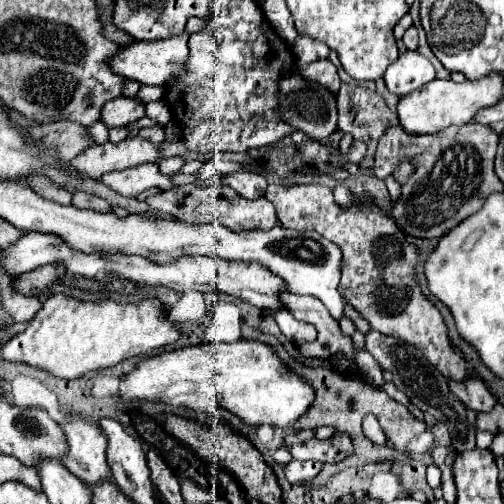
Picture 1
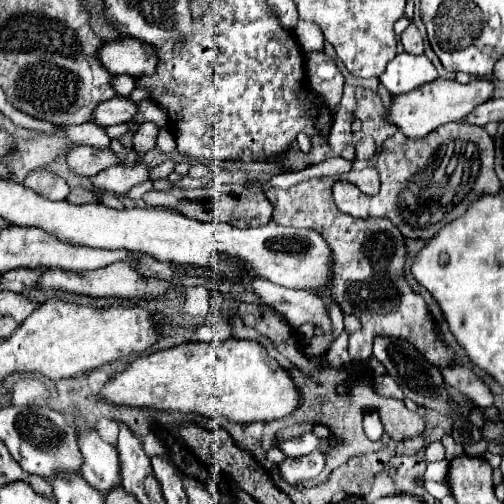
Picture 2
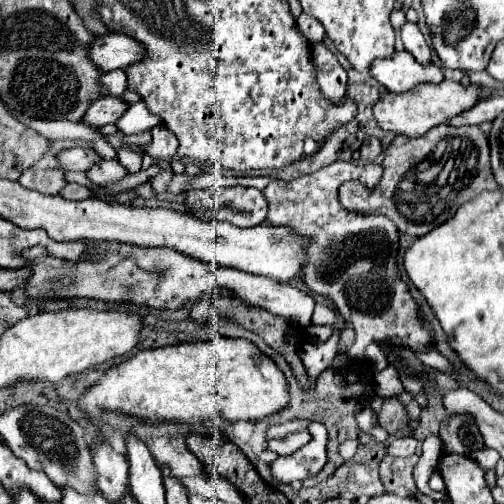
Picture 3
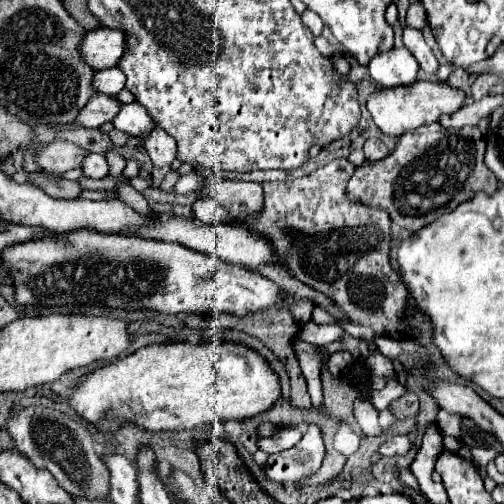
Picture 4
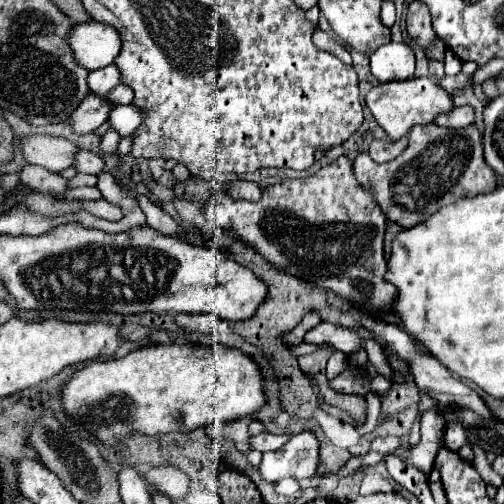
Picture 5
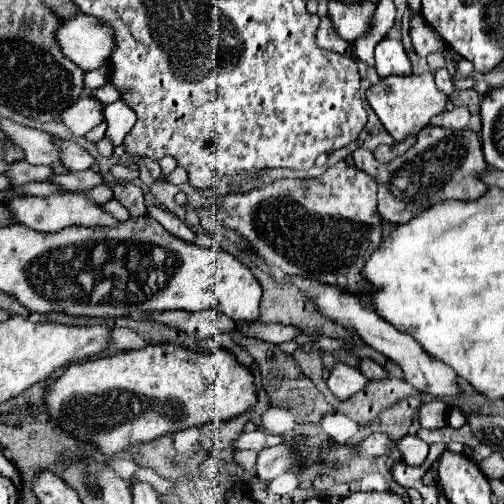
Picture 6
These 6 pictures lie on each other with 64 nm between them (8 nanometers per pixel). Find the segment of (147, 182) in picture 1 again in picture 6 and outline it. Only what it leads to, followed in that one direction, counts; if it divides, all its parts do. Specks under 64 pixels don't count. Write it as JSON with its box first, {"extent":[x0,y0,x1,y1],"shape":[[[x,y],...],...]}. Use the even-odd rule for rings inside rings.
{"extent":[54,138,96,172],"shape":[[[54,138],[56,144],[62,150],[62,164],[68,166],[72,172],[80,172],[80,170],[90,170],[96,164],[96,158],[90,156],[82,146],[78,146],[76,142],[70,140],[60,140]]]}

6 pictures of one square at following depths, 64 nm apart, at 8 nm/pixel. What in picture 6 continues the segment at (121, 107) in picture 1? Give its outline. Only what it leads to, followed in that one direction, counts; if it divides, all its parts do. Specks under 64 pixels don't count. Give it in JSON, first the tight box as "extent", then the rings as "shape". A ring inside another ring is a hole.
{"extent":[62,96,104,136],"shape":[[[80,96],[80,100],[62,112],[62,122],[74,136],[84,136],[94,126],[104,122],[104,104],[94,96]]]}

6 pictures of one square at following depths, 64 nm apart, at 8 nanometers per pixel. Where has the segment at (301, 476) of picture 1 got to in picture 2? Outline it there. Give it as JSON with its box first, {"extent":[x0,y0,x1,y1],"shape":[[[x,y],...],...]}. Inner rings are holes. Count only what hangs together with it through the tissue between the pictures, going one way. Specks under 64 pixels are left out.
{"extent":[278,452,324,484],"shape":[[[316,452],[304,458],[286,458],[278,464],[278,468],[288,484],[298,484],[304,480],[312,480],[320,474],[320,470],[324,468],[324,456]]]}

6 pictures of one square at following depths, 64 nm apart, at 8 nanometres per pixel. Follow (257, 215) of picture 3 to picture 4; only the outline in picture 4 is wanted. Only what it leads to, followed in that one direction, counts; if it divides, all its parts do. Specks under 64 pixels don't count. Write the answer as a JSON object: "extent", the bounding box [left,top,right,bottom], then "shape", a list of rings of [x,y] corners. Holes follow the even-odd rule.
{"extent":[198,180,264,220],"shape":[[[224,180],[204,188],[198,194],[200,198],[214,198],[224,206],[234,220],[242,220],[244,216],[256,214],[264,206],[262,198],[262,184],[258,182],[238,182],[238,180]]]}

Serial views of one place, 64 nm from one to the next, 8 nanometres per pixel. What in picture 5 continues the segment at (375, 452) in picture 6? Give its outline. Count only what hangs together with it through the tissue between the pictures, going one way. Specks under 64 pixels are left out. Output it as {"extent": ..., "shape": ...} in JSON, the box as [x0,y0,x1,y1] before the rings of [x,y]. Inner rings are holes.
{"extent":[372,436,402,454],"shape":[[[386,436],[386,438],[382,438],[382,440],[374,440],[372,442],[372,450],[376,450],[376,452],[380,452],[380,454],[394,454],[398,448],[402,446],[402,438],[398,438],[398,436]]]}

